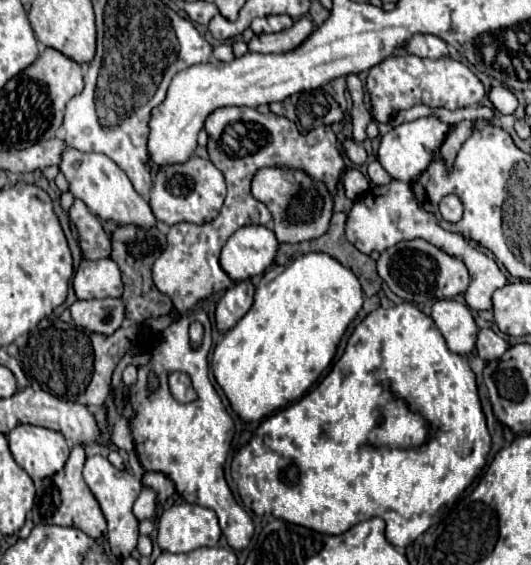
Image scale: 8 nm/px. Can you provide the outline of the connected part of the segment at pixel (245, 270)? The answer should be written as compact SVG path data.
M264 225L240 227L224 245L220 265L234 279L244 281L262 275L276 257L278 239Z

